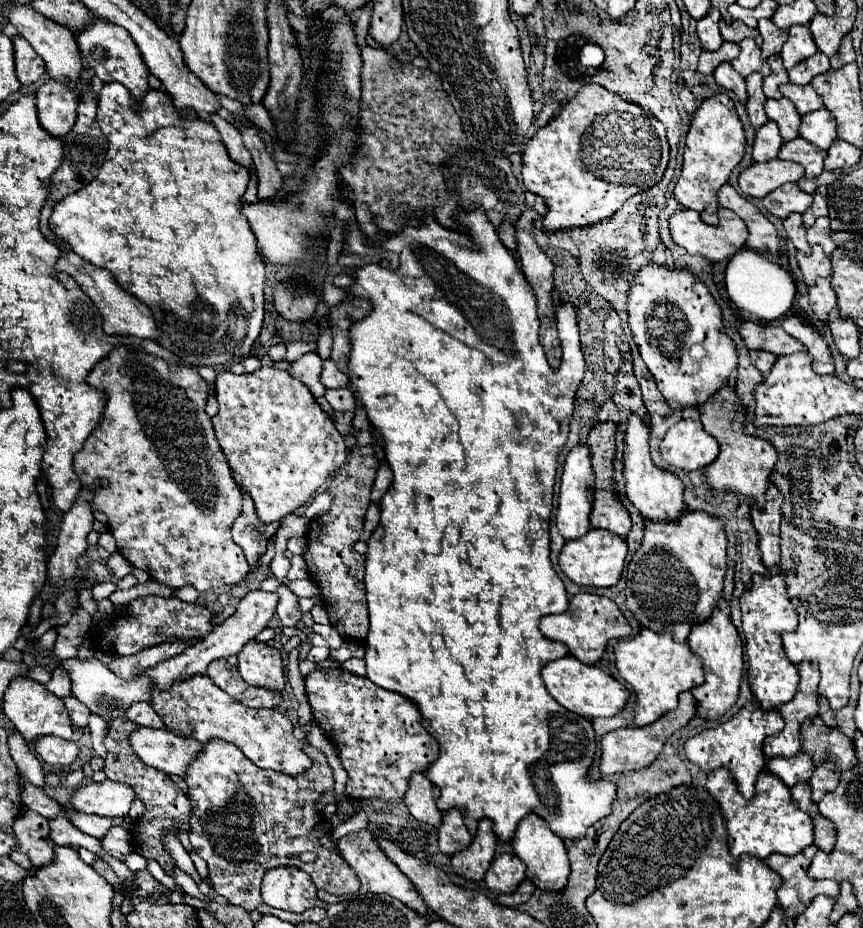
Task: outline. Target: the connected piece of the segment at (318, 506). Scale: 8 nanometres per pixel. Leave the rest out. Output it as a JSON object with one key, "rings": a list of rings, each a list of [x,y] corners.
{"rings":[[[319,494],[315,500],[311,500],[311,504],[307,506],[307,516],[309,518],[319,518],[329,508],[329,504],[331,504],[329,498],[331,496],[327,496],[327,494]]]}

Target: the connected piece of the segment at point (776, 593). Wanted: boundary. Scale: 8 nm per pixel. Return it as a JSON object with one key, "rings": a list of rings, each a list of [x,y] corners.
{"rings":[[[753,574],[753,584],[749,590],[743,592],[739,598],[741,612],[743,612],[743,634],[745,634],[745,648],[749,660],[749,688],[763,710],[779,708],[783,702],[789,702],[795,696],[799,674],[797,668],[785,658],[781,646],[781,634],[791,632],[797,626],[797,612],[787,598],[787,586],[781,574],[775,576],[761,576]]]}

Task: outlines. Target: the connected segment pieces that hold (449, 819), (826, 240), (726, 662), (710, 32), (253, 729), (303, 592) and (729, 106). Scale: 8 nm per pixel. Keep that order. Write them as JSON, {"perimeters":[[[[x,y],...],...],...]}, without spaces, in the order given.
{"perimeters":[[[[451,808],[443,814],[443,824],[439,826],[439,848],[443,854],[455,854],[467,848],[471,834],[463,822],[459,808]]],[[[817,218],[815,224],[807,230],[807,240],[811,246],[821,246],[825,254],[831,254],[835,250],[835,244],[831,240],[831,228],[829,228],[829,218]]],[[[713,610],[711,618],[699,626],[693,626],[691,636],[687,638],[689,648],[695,656],[701,658],[703,670],[705,670],[705,682],[691,690],[693,698],[697,700],[697,716],[701,718],[721,718],[731,706],[737,702],[739,696],[739,684],[743,676],[743,646],[737,634],[737,628],[733,626],[731,618],[723,614],[721,610]]],[[[711,8],[699,22],[697,22],[697,36],[703,44],[705,50],[719,50],[719,46],[723,44],[723,38],[721,38],[721,32],[719,32],[719,10],[717,8]]],[[[191,676],[189,680],[175,682],[169,690],[159,690],[157,686],[153,686],[151,706],[165,722],[165,726],[175,734],[191,736],[199,742],[207,742],[211,738],[231,742],[239,746],[243,754],[259,768],[271,768],[277,772],[297,776],[311,766],[311,758],[301,750],[303,742],[295,738],[293,724],[281,712],[247,708],[241,702],[227,696],[227,692],[217,688],[209,676]]],[[[297,580],[297,582],[287,582],[287,588],[291,588],[293,594],[297,594],[299,598],[305,598],[305,596],[315,596],[319,594],[319,588],[313,580]]],[[[715,94],[697,108],[693,114],[685,152],[683,152],[683,168],[681,176],[675,184],[675,200],[691,210],[697,210],[705,224],[717,222],[717,190],[729,180],[731,170],[741,162],[745,154],[745,132],[739,122],[733,100],[727,94]]]]}

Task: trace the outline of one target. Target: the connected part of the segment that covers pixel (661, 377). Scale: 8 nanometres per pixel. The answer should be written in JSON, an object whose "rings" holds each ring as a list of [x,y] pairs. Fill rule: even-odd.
{"rings":[[[645,266],[629,290],[629,328],[643,362],[653,374],[663,398],[675,410],[697,408],[729,382],[737,368],[737,348],[723,332],[721,308],[707,286],[687,270]],[[691,346],[703,346],[703,356],[691,356]]]}

